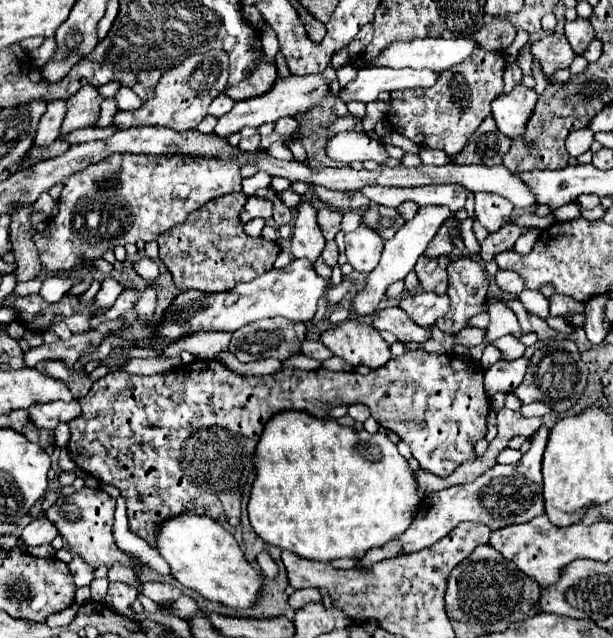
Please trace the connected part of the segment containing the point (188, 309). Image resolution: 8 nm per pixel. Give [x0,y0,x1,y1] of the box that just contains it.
[156,259,354,343]

